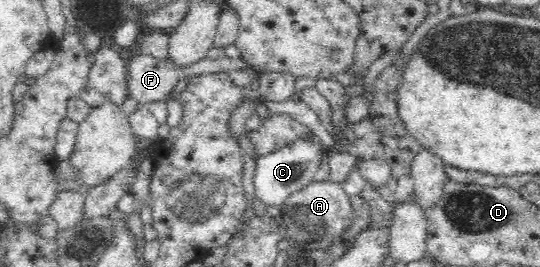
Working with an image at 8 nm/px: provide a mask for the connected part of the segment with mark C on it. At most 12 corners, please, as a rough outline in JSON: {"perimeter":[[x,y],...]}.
{"perimeter":[[299,140],[257,157],[253,201],[283,208],[321,156]]}

